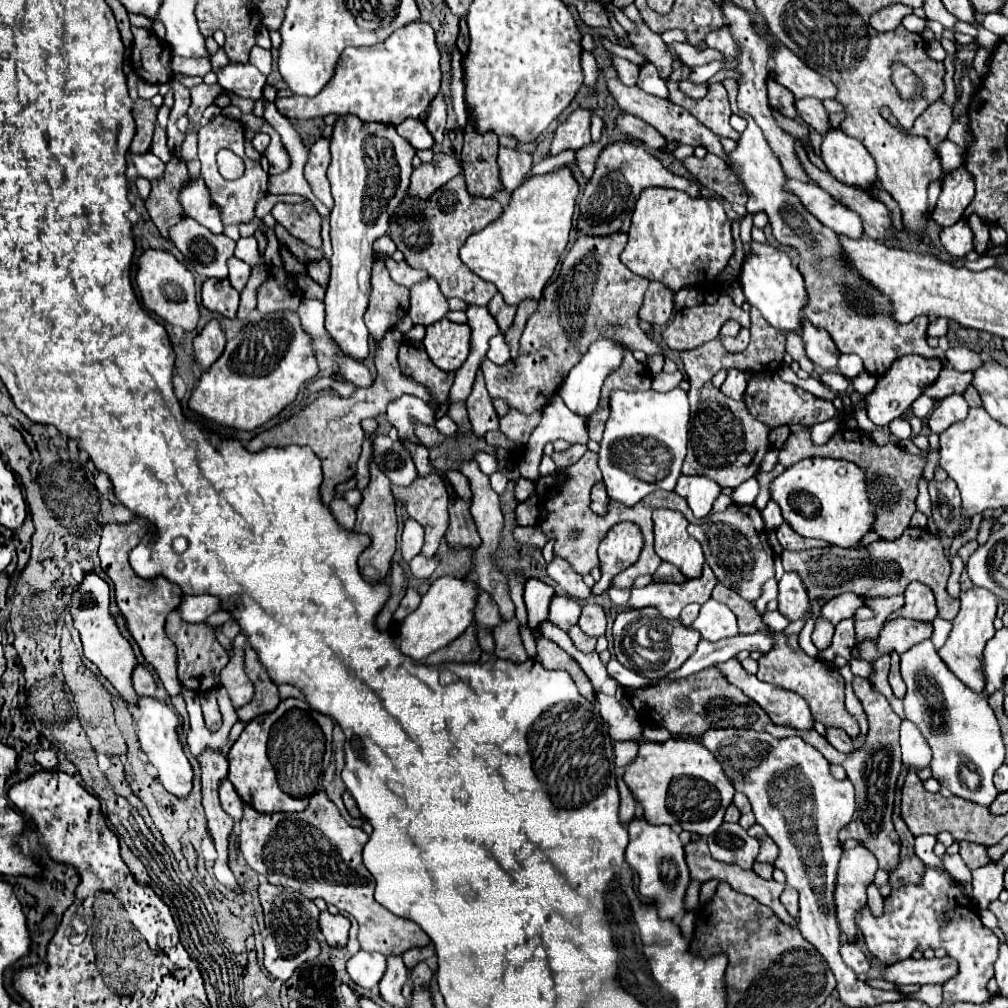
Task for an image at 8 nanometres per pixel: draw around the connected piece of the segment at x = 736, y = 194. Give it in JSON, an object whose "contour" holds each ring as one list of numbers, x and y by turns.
{"contour":[[708,153,704,159,696,159,696,157,688,157,682,161,682,165,688,169,688,173,706,189,710,189,712,193,720,195,722,199,726,199,728,203,738,203,738,205,746,205,746,193,744,189,738,185,736,177,728,171,726,163,714,155]]}

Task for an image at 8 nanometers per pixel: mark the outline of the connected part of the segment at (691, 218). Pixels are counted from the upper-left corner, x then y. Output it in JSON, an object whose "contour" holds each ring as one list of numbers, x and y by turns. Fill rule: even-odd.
{"contour":[[650,187,644,189,636,201,628,245,620,259,632,273,662,281,674,293,688,285,708,289,708,283,710,287,716,285,716,277,734,253,730,223,724,207,716,199,690,199,676,189]]}

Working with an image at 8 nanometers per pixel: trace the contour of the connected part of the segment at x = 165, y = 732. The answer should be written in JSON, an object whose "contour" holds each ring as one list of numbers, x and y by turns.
{"contour":[[138,697,138,715,136,717,136,729,138,729,138,741,140,749,146,753,148,761,158,769,158,781,176,797,186,797,192,789,192,767,182,751,182,745,178,741,178,727,180,719,172,711,172,707,160,703,154,697]]}

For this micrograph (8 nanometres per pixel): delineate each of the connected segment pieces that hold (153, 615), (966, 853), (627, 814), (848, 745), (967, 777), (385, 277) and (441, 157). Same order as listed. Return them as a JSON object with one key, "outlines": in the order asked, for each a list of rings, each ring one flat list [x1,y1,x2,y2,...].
{"outlines":[[[136,521,124,523,124,525,118,525,118,523,106,525,102,531,98,555,102,561,102,569,108,573,108,577,114,583,116,603,120,607,120,613,126,617,126,623,134,641,138,643,144,659,158,671,162,685,172,697,180,693,180,681,176,677,176,647,164,631,164,621,166,621,166,615,182,603,182,589,160,575,156,579,140,579,128,563,130,551,140,543,140,539,144,539,152,531,154,531,152,525,138,525]],[[962,841,962,843,960,843,960,855,962,855,964,863,968,865,968,869,978,869,978,867,984,867,984,865,988,865,988,863,994,863,994,861,986,855,986,847,984,847,984,845,978,845,978,843]],[[618,769,618,791,620,791,620,821,624,825,628,825,634,819,634,809,636,809,636,801,630,793,630,789,626,787,626,783,620,777,620,769]],[[826,727,826,739,828,739,828,741,830,741,838,751,842,751,842,753,850,753,850,751,854,751,850,737,848,737,842,729]],[[930,639,918,643,916,647,900,655,900,673,904,683,908,685,908,691,904,697,906,719,910,719,922,731,924,739,928,741,934,753,932,765,930,765,932,777,942,787,946,787,952,795,989,807,998,795,992,783,992,775,1004,763,1004,743,1002,743,1002,735,1000,735,1000,727,994,717,994,711,988,707,988,695,974,693,962,681,958,681,952,675,952,671,948,671,946,663,938,657]],[[374,253,374,269,372,269,372,293,370,305,364,313,364,323,370,329,374,339,382,339,386,331,390,331,396,321,408,311,408,289,394,283,384,267,384,255]],[[436,153,430,163,422,163,418,169,414,169,410,179,410,195,418,195,422,199,430,197,438,187,454,179,462,173,460,161,454,155]]]}

